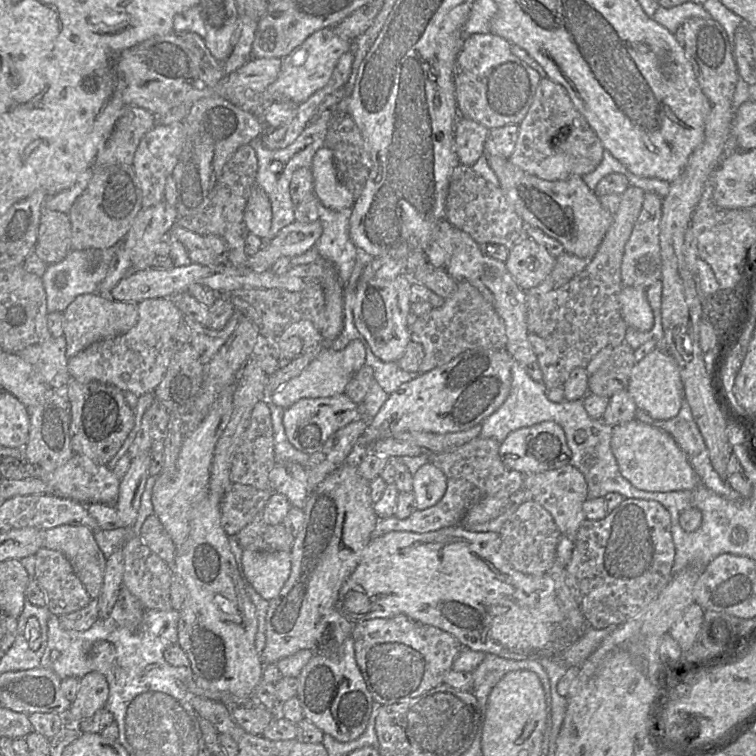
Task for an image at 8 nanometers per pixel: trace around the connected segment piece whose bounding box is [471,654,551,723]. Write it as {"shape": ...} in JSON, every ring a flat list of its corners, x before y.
{"shape":[[486,654,482,663,480,663,480,665,472,672,473,686,471,689,472,694,476,697,479,703,483,723,488,698,493,687,508,672,519,670,534,672,539,677,545,693,549,719,549,712,551,710,550,681,540,660,511,660,495,654]]}

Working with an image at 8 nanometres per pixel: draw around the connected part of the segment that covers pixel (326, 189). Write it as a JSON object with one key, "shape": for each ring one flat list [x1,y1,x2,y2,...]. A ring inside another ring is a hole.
{"shape":[[321,147,315,153,312,172,314,194,324,207,335,211,353,207,356,199,339,180,329,148]]}

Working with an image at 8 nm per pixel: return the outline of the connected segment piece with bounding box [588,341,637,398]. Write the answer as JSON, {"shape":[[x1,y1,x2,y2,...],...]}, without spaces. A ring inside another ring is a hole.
{"shape":[[623,341,613,349,608,360,589,376,589,392,610,398,618,391,626,389,632,368,636,363,634,350]]}

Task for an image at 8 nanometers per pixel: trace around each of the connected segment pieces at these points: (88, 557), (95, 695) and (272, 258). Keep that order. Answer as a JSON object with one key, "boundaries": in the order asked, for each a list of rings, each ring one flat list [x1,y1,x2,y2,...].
{"boundaries":[[[61,525,44,531,43,548,61,552,70,562,91,599,101,594,107,558,100,550,94,532,86,526]],[[89,672,82,677,76,699,63,716,67,724,77,725,82,720,93,716,105,708,109,696,109,685,106,677,99,672]],[[319,219,312,223,293,222,284,227,274,239,266,242,256,254,248,257,248,266,256,271,267,271,272,268,280,257,286,256,292,259,302,255,309,249,315,247,322,231,323,228]]]}

